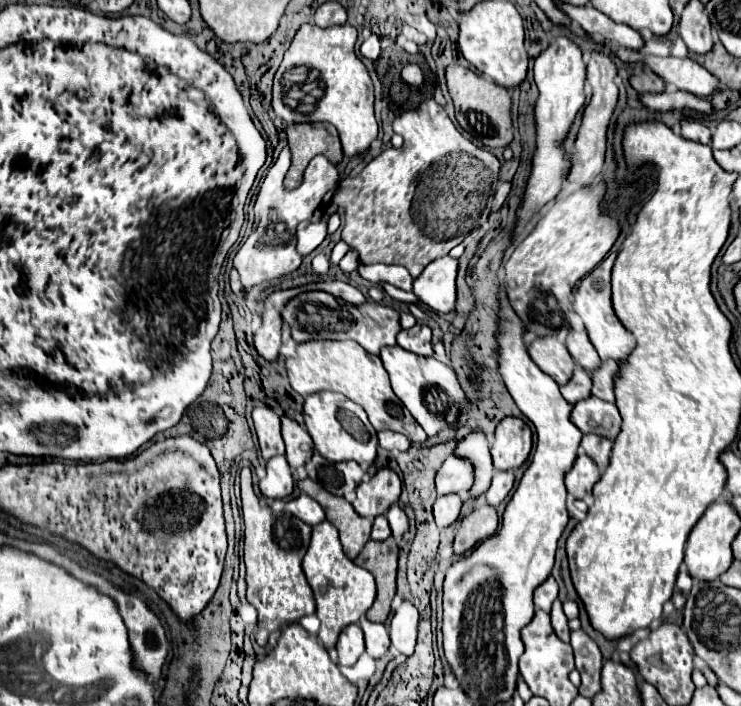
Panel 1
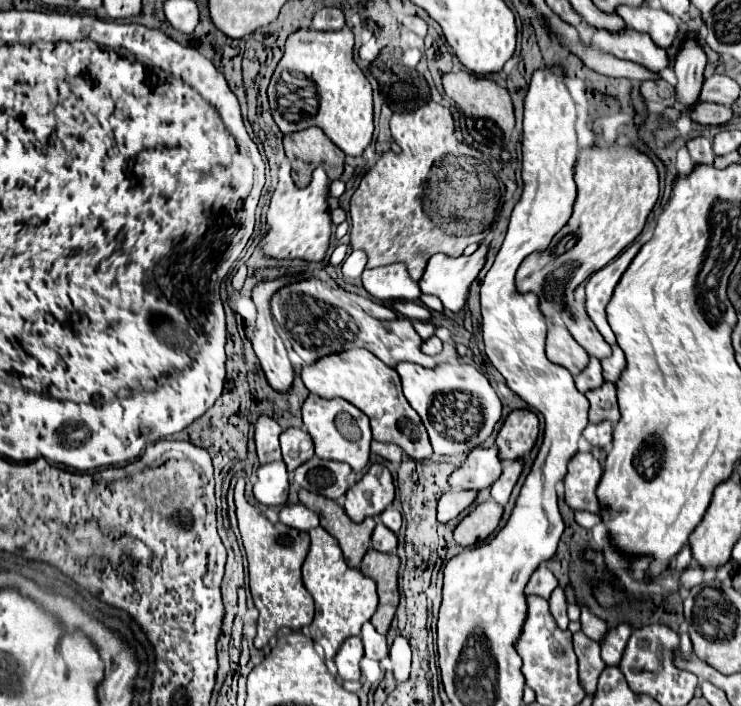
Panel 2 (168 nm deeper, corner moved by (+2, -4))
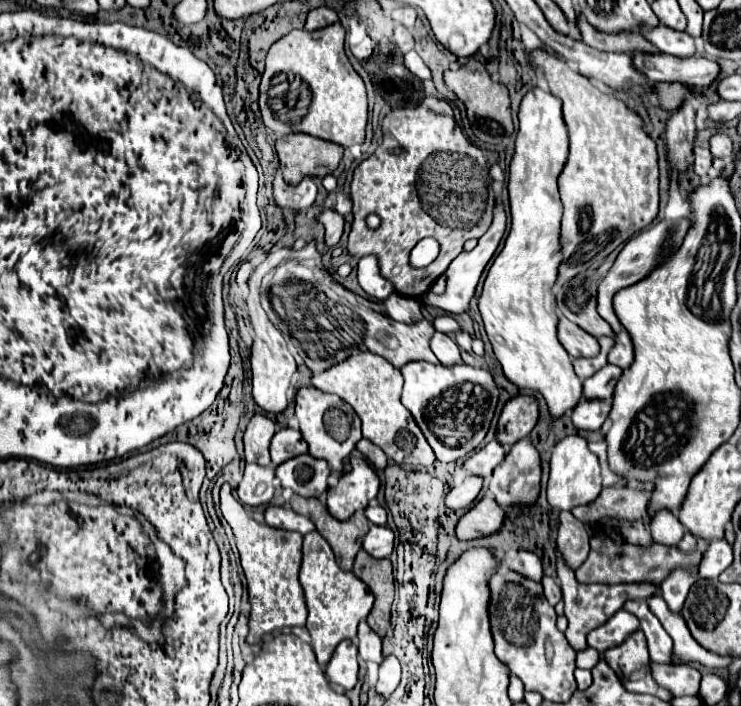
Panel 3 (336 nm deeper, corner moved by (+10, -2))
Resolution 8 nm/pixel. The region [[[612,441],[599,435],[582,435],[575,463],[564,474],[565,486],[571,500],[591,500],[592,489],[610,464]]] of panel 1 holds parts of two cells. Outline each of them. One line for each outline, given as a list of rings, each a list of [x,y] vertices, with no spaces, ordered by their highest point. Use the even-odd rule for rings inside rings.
[[[582,435],[580,449],[593,460],[600,471],[603,473],[610,464],[612,441],[601,438],[599,435]]]
[[[578,449],[575,463],[564,474],[565,486],[571,500],[591,500],[592,489],[599,480],[600,471],[593,460],[585,454],[583,449]]]

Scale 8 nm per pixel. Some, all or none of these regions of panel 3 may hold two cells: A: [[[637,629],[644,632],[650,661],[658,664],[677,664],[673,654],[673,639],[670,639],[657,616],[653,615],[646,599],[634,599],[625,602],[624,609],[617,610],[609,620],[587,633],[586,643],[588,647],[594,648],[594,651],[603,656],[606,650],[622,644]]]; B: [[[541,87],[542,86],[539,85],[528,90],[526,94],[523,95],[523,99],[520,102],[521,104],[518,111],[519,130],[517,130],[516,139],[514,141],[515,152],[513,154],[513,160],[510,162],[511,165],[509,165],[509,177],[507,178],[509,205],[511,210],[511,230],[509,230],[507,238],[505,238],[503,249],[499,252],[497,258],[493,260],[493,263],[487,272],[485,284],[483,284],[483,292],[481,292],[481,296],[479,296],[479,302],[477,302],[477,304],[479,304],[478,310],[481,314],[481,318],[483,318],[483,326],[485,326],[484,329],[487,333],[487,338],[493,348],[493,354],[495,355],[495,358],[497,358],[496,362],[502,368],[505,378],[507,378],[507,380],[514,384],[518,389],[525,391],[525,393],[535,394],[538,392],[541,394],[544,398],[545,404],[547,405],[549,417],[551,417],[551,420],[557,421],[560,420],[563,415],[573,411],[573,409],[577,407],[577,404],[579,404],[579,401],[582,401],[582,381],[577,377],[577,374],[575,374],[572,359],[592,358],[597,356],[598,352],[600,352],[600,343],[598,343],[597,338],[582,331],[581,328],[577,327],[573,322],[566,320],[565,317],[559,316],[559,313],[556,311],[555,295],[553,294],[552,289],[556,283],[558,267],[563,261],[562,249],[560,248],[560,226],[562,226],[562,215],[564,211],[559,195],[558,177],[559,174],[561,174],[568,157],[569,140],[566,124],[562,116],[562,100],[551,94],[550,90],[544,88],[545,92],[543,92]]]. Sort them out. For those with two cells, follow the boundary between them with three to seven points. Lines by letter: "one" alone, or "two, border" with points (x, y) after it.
A: two, border (623, 609), (627, 609), (635, 616), (640, 628)
B: two, border (559, 316), (555, 328), (556, 338), (571, 359)

